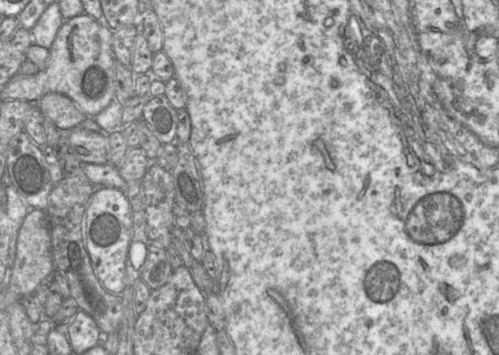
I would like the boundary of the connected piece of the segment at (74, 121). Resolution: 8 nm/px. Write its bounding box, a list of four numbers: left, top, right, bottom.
[38,92,89,131]

